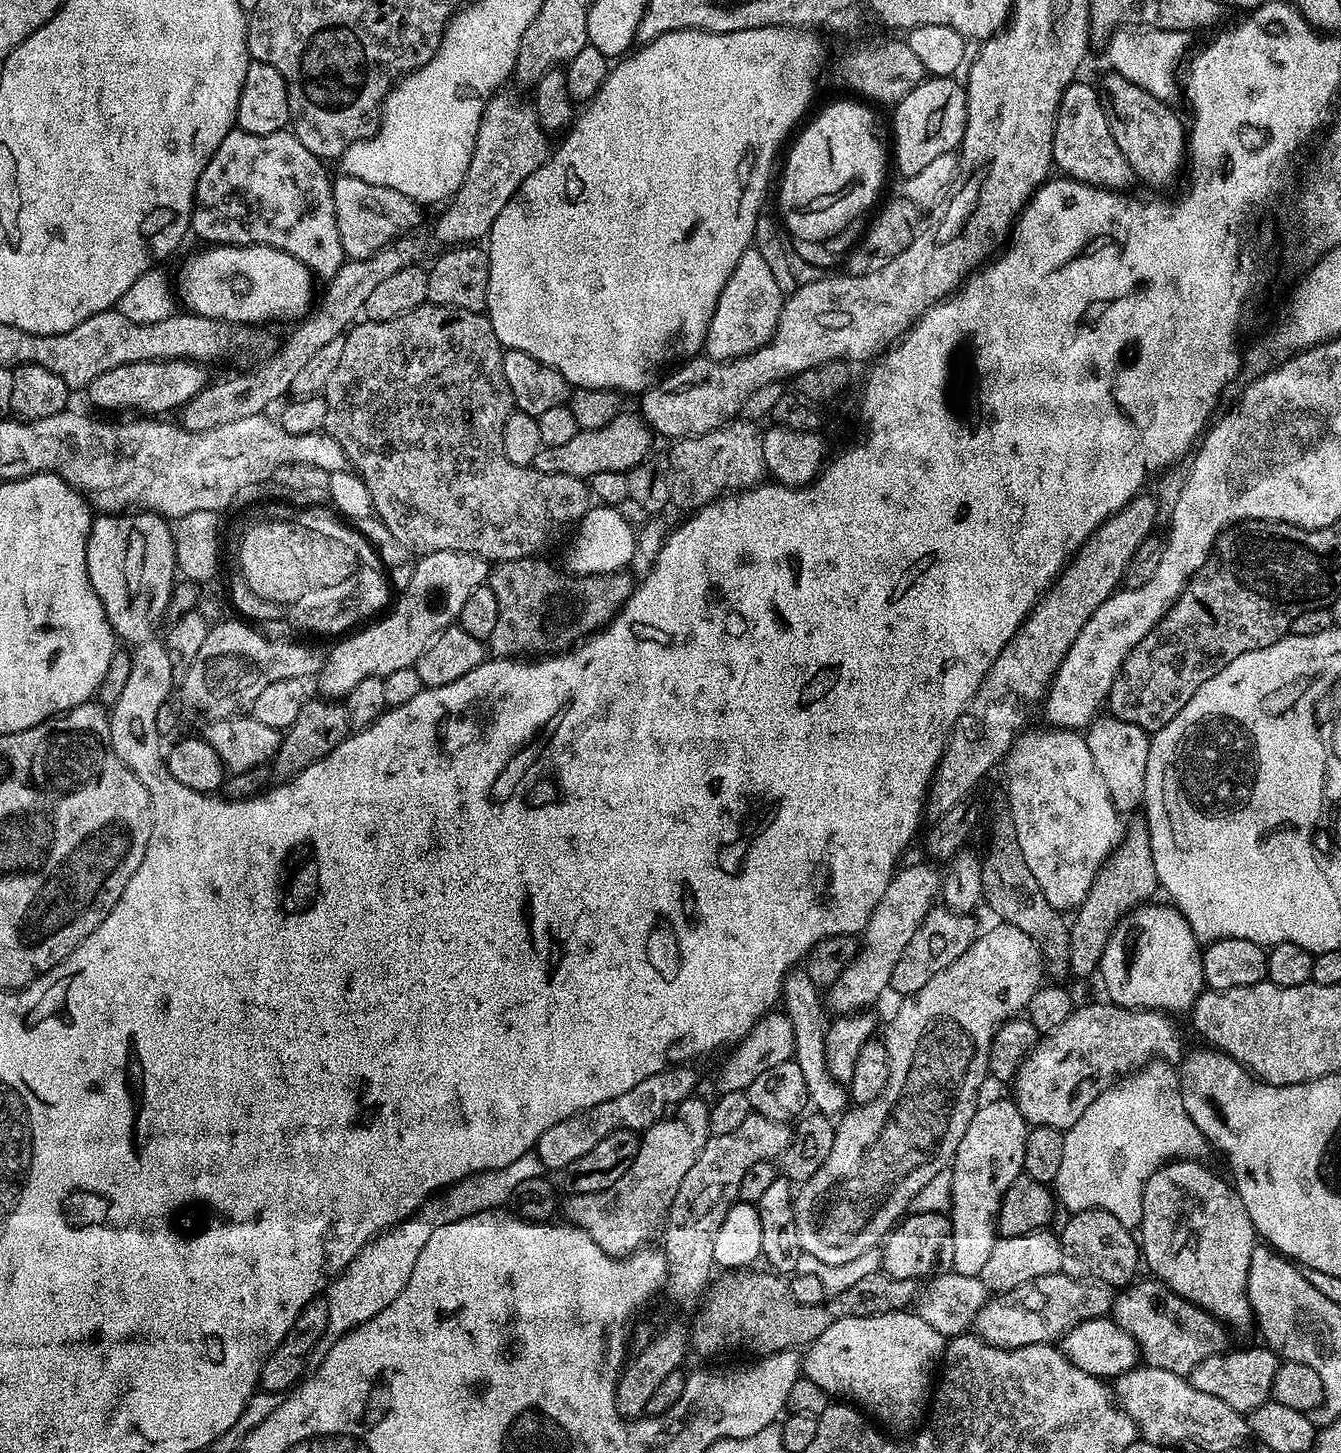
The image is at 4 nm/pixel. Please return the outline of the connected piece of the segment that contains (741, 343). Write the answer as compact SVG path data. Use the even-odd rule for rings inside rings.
M756 247L747 248L742 258L738 258L738 266L734 266L734 274L730 274L730 282L726 282L726 290L722 290L714 318L710 318L703 351L711 359L725 362L749 356L776 333L784 301L778 282L774 282L774 274L770 274L770 266L766 266L766 258L762 258Z

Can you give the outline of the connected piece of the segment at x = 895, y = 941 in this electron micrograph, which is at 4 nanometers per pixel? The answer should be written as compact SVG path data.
M925 863L912 864L909 868L901 867L893 875L890 886L886 886L882 902L872 908L872 917L864 927L856 957L831 988L827 989L826 1004L831 1011L833 1008L833 1013L847 1014L867 1009L883 992L889 991L890 974L898 958L902 958L902 950L906 950L910 938L914 938L918 926L926 914L932 911L941 895L941 873L936 873L931 863Z

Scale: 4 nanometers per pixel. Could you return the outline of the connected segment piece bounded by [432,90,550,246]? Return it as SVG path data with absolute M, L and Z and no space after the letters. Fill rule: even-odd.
M497 91L496 95L486 102L478 126L478 138L474 142L474 154L466 170L466 178L459 190L443 205L444 213L437 218L436 225L432 228L433 238L444 244L440 246L468 246L473 242L483 241L494 226L494 218L502 214L502 206L506 206L506 202L514 198L518 186L522 186L522 182L526 182L526 178L530 178L530 174L534 174L534 170L541 168L549 158L549 137L538 122L535 107L525 97L524 101L518 93L508 91Z

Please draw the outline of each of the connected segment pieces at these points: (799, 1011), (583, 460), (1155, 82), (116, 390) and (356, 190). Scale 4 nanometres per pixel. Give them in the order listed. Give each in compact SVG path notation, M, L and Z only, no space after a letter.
M793 967L792 971L784 977L782 985L782 1011L788 1016L794 1030L794 1059L798 1070L802 1070L802 1078L806 1078L808 1091L808 1104L817 1113L829 1118L836 1118L849 1107L850 1093L843 1084L839 1084L832 1076L826 1062L826 1038L824 1029L826 1019L825 1003L822 1001L821 989L816 987L807 971L803 967Z
M624 410L618 418L614 418L614 422L606 422L606 426L601 426L599 430L586 430L574 434L574 438L570 438L570 442L564 443L563 446L540 448L538 458L534 458L531 467L546 474L566 474L581 478L591 478L603 471L627 473L648 459L653 451L652 440L654 441L654 433L643 419L636 414L631 416L628 410Z
M1155 26L1148 28L1124 28L1117 27L1116 31L1108 37L1106 47L1108 47L1108 60L1111 71L1122 74L1134 86L1142 86L1154 98L1165 102L1172 102L1178 96L1178 68L1176 72L1176 59L1187 53L1189 33L1167 32Z
M143 360L126 366L114 366L106 374L98 374L86 389L88 400L96 408L116 412L119 408L137 408L140 414L164 414L189 404L202 389L207 388L210 377L203 363L194 360Z
M340 174L332 181L332 197L342 250L349 260L370 258L383 244L411 233L420 224L421 205L390 186L374 186L374 182Z

